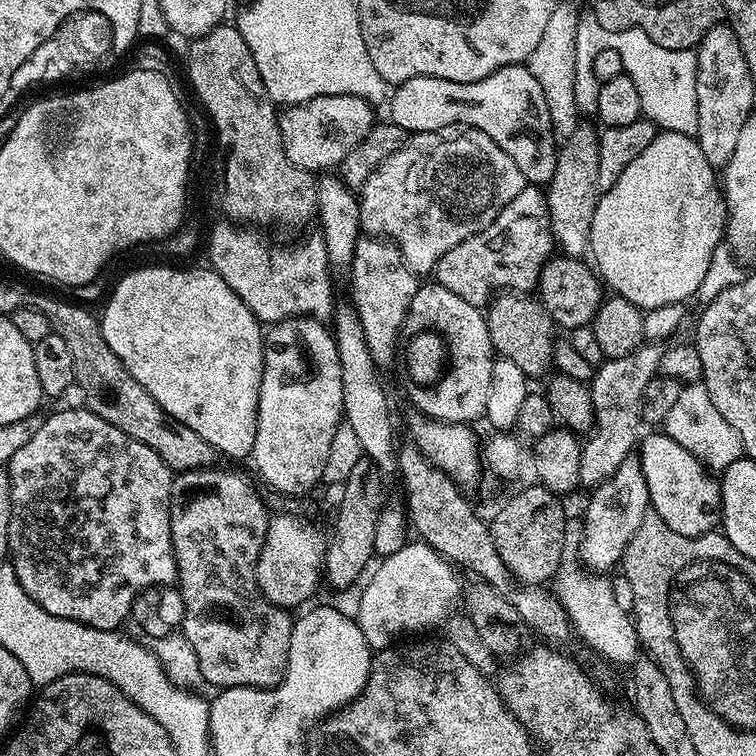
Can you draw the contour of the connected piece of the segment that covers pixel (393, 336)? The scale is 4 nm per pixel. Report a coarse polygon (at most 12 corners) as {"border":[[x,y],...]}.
{"border":[[359,239],[350,263],[366,346],[381,369],[418,289],[393,241]]}

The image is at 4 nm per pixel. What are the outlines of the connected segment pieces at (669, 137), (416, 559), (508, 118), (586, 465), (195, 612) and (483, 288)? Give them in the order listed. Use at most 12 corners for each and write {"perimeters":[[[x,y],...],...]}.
{"perimeters":[[[661,131],[597,204],[590,256],[641,310],[709,279],[726,201]],[[428,543],[383,557],[359,589],[371,643],[443,625],[460,600]],[[513,64],[478,82],[395,85],[405,133],[490,134],[529,177],[558,143],[538,78]],[[664,349],[607,359],[590,382],[596,421],[577,481],[611,481],[637,447]],[[236,468],[172,481],[182,635],[217,689],[275,688],[294,616],[256,577]],[[545,189],[440,260],[439,283],[477,306],[528,294],[554,239]]]}

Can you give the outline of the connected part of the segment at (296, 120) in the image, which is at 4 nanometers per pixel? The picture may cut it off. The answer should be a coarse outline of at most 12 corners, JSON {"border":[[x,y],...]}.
{"border":[[319,96],[278,119],[290,162],[339,169],[377,123],[360,96]]}

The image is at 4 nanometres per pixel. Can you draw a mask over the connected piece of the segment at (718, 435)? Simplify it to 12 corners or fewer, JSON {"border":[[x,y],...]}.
{"border":[[703,383],[684,386],[663,431],[709,469],[744,447]]}

